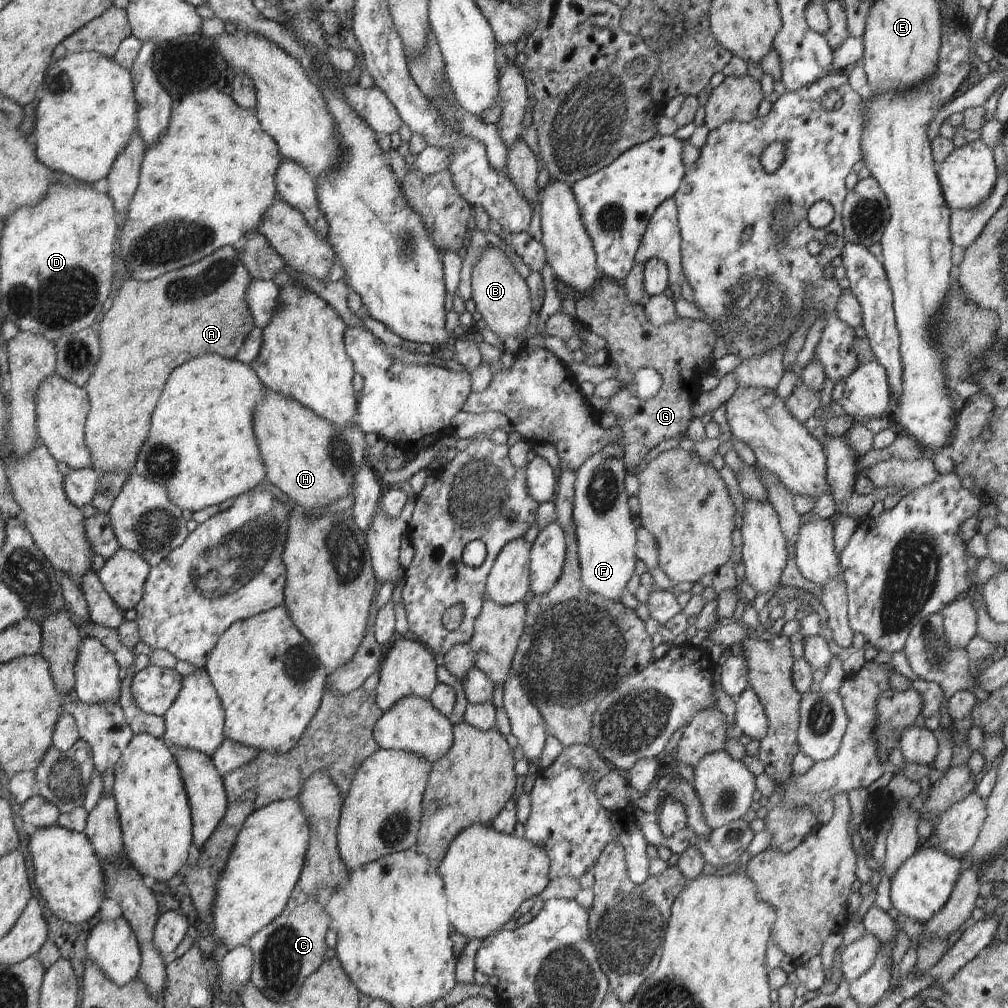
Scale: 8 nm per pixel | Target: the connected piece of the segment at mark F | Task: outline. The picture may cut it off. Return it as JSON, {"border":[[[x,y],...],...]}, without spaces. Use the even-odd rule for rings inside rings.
{"border":[[[598,451],[584,461],[575,475],[573,519],[582,582],[594,594],[618,601],[620,594],[627,590],[626,583],[634,575],[637,560],[637,531],[624,488],[625,465],[621,459]]]}

